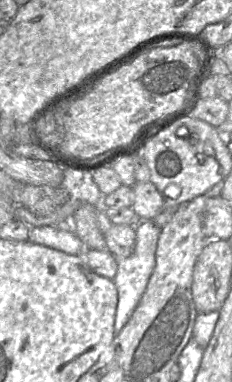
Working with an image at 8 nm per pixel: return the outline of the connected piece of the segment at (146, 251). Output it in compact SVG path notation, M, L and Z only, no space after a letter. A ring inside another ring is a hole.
M142 220L135 225L136 243L133 253L125 258L117 258L118 269L113 281L118 291L118 304L115 314L114 332L118 334L128 322L138 305L155 268L155 253L161 228L153 220Z

